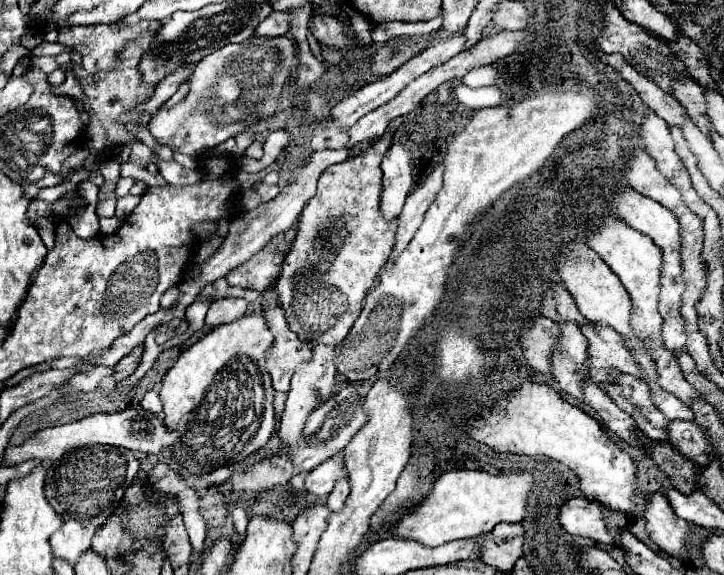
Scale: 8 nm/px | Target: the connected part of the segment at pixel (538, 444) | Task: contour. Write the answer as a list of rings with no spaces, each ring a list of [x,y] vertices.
[[[523,383],[519,391],[511,393],[495,409],[485,409],[481,419],[467,423],[465,429],[473,439],[493,447],[495,451],[545,455],[565,463],[579,475],[579,487],[585,497],[599,501],[607,509],[633,513],[637,507],[637,463],[631,455],[611,441],[593,417],[563,401],[543,383]]]

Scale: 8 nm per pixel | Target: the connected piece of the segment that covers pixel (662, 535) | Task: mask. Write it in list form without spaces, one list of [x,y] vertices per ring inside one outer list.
[[[659,493],[651,495],[643,515],[647,519],[647,531],[651,539],[671,557],[685,559],[689,553],[687,539],[689,539],[691,523],[675,515],[667,497]]]

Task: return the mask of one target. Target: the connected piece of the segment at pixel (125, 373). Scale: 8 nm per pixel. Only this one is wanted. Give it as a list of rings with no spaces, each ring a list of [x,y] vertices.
[[[139,347],[135,353],[131,353],[125,361],[119,361],[119,365],[115,367],[115,373],[113,373],[113,377],[117,379],[117,381],[123,381],[123,379],[127,379],[133,371],[135,371],[135,367],[137,367],[137,361],[141,359],[141,353],[143,353],[143,347]]]

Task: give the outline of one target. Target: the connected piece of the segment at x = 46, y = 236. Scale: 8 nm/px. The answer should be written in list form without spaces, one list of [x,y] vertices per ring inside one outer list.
[[[35,217],[34,226],[38,230],[39,235],[46,248],[48,250],[51,250],[54,247],[55,243],[53,221],[45,217]]]

